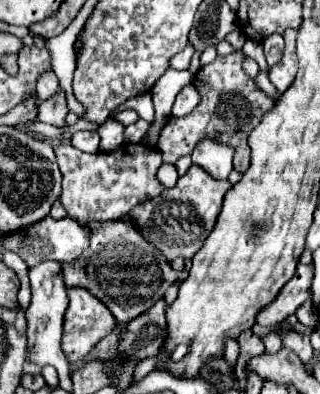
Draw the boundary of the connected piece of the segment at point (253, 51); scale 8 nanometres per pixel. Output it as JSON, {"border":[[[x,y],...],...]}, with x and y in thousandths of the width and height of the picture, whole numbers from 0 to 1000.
{"border":[[[772,99],[772,104],[759,117],[756,129],[763,140],[781,142],[788,150],[794,150],[806,160],[813,178],[819,180],[841,178],[841,170],[828,150],[822,119],[813,109],[803,109],[784,99]]]}

